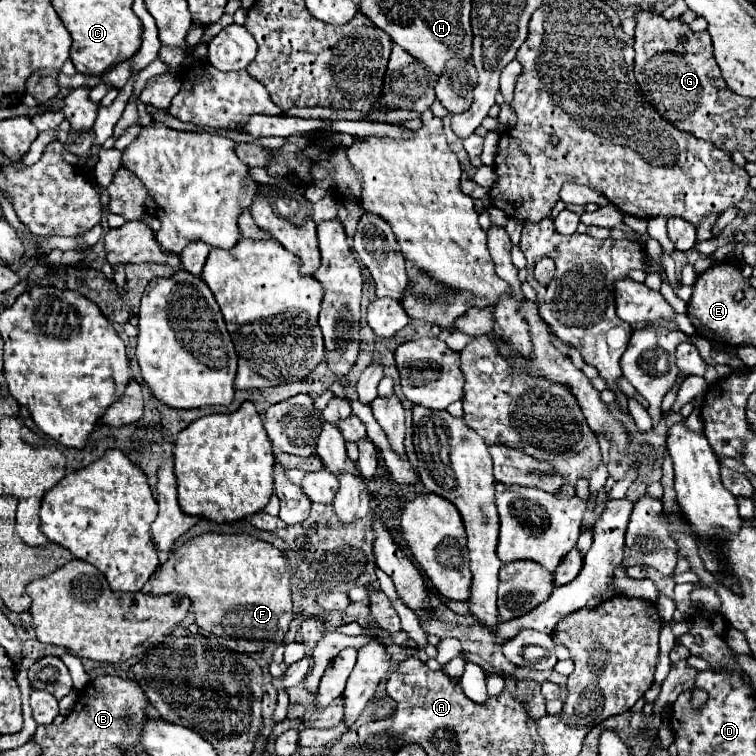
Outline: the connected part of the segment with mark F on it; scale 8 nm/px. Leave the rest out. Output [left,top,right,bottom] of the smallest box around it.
[151,532,291,644]

